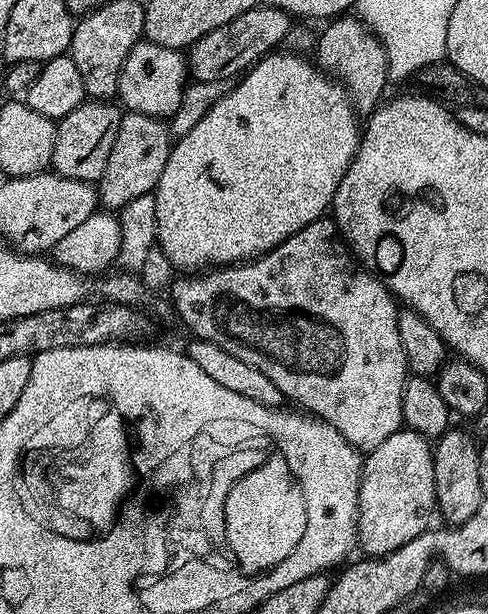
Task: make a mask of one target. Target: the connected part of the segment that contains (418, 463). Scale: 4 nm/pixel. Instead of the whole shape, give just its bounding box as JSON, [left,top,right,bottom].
[356,427,436,558]

